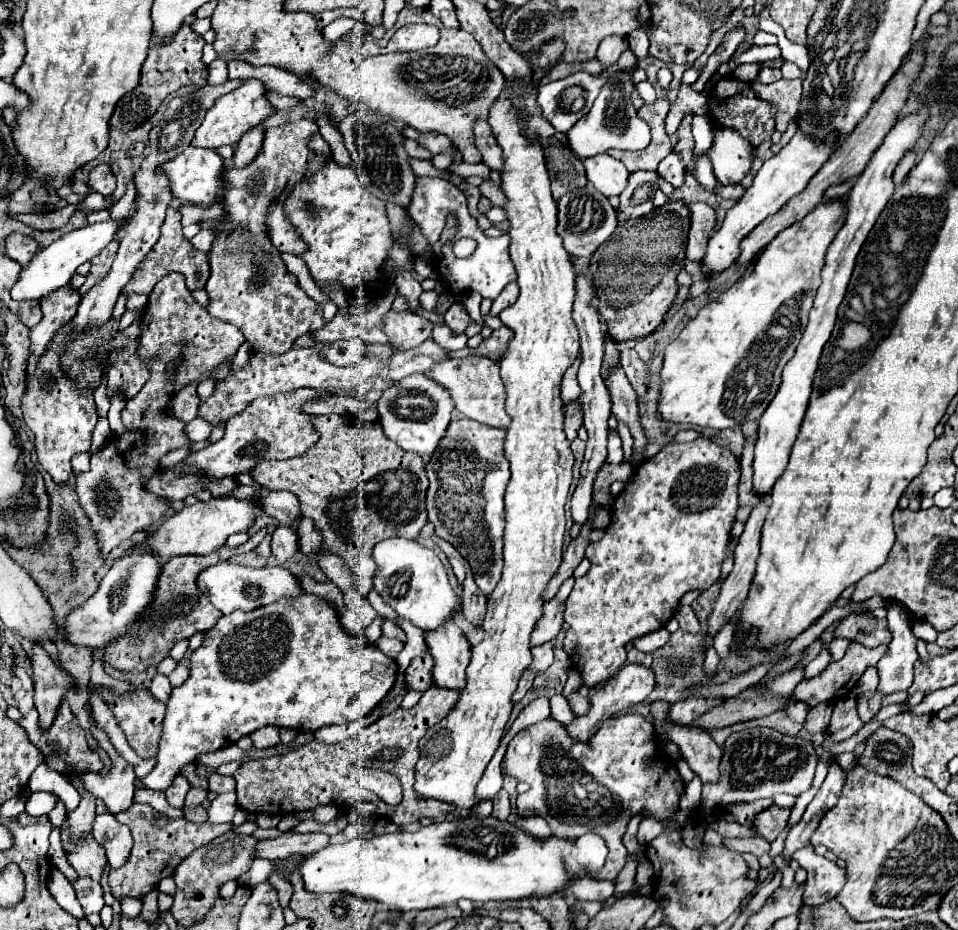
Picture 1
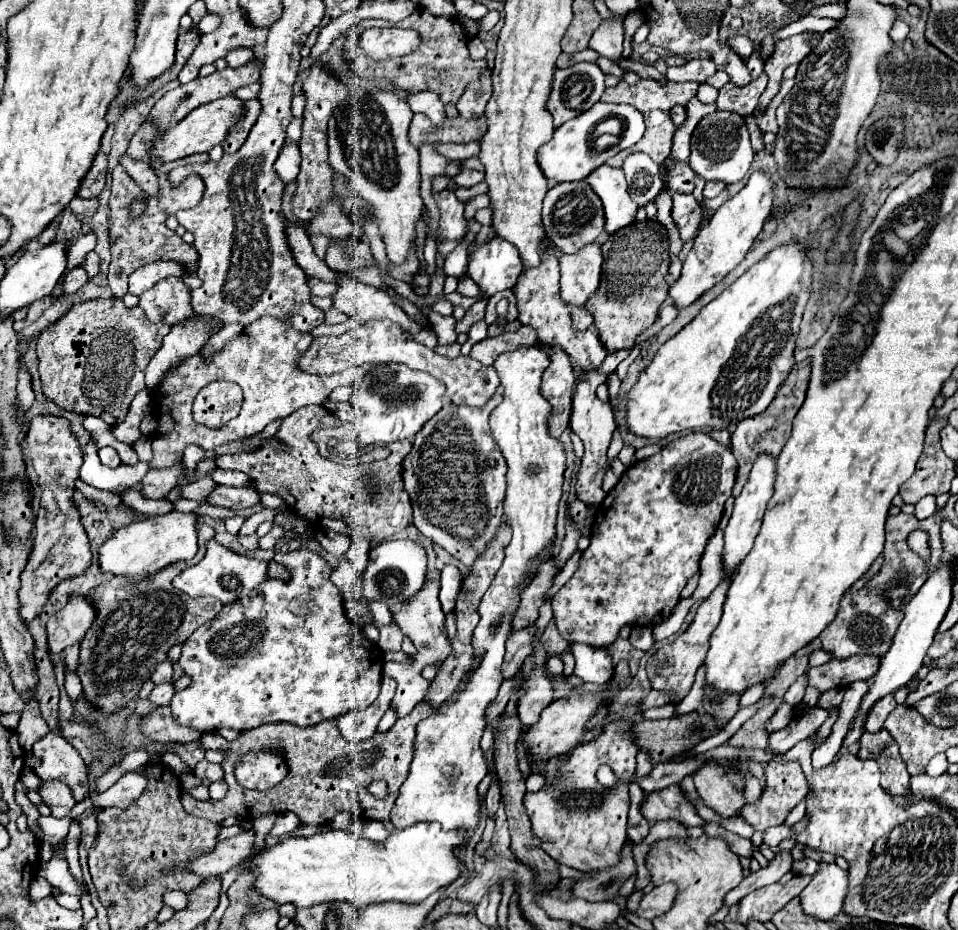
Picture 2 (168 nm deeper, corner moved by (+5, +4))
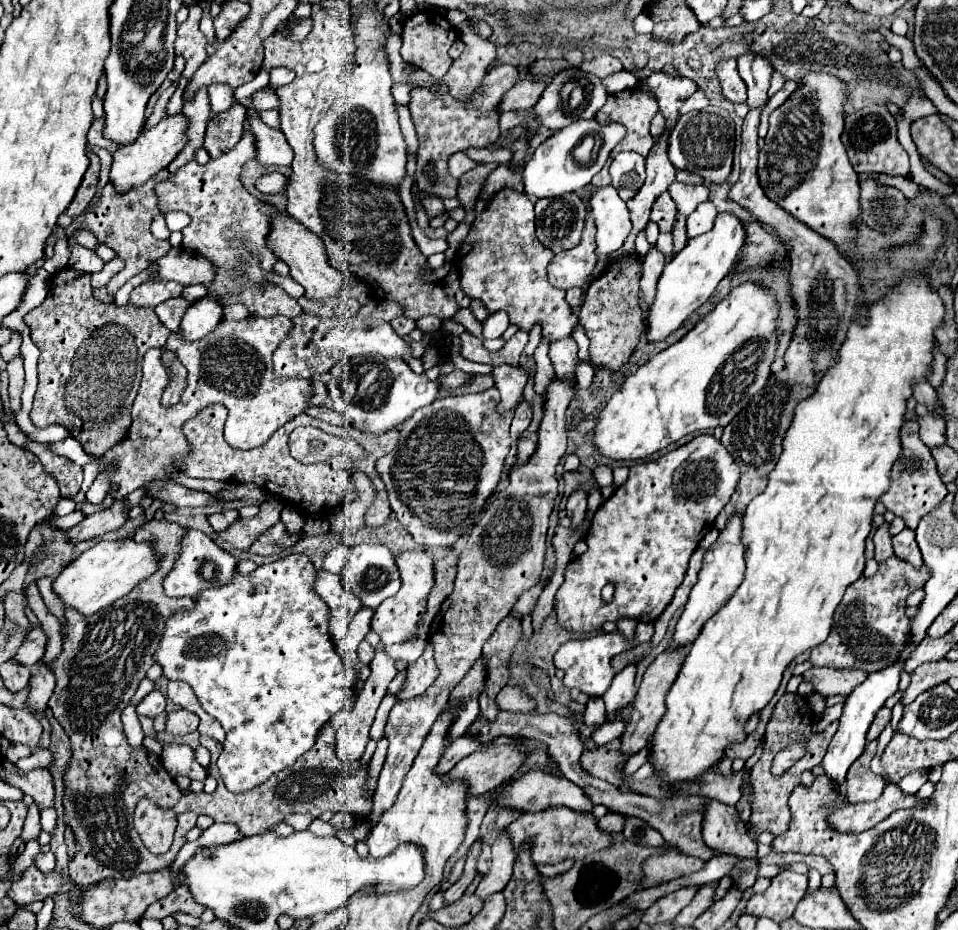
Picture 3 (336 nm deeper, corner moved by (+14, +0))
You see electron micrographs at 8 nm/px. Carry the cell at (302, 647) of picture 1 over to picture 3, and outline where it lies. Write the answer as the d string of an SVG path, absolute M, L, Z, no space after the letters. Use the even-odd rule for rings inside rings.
M292 554L292 556L276 560L272 564L258 566L248 576L236 574L226 586L202 590L198 596L194 596L194 608L192 610L184 610L184 612L180 610L180 612L172 614L164 624L160 644L154 652L154 662L162 666L162 674L168 680L180 680L180 682L190 684L190 688L194 690L194 694L196 694L198 702L202 704L202 708L208 714L212 714L222 724L222 728L226 730L226 740L222 744L223 749L216 764L226 788L232 790L232 792L246 792L248 788L254 788L256 784L262 784L264 780L268 780L268 776L272 776L280 770L284 770L286 766L294 764L294 760L298 756L302 756L304 752L308 752L314 746L318 730L336 712L344 710L344 706L350 700L350 694L352 694L352 688L354 688L354 674L348 668L344 668L342 658L336 652L336 648L334 648L334 644L328 636L328 608L324 608L322 600L316 600L316 594L312 592L312 580L316 580L316 570L314 570L310 558L306 554Z

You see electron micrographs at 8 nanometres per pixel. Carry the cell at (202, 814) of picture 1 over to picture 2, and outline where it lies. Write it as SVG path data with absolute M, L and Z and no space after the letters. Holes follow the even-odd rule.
M419 702L405 718L399 718L393 728L385 734L377 732L373 738L361 742L361 744L351 744L337 732L335 720L325 720L319 722L317 726L293 726L287 722L277 722L277 724L265 724L256 729L248 730L240 734L235 742L223 740L217 732L203 734L201 744L205 750L223 750L227 754L227 760L221 764L225 770L225 780L229 786L229 792L223 800L207 800L199 802L191 794L183 792L183 808L187 814L197 816L197 818L207 818L211 822L221 822L229 816L239 816L239 818L255 818L259 814L269 814L269 812L295 812L303 824L313 824L321 826L327 824L327 820L333 818L333 808L335 810L349 810L349 812L361 812L363 818L371 820L381 820L381 822L391 822L389 814L395 804L399 786L403 784L411 756L413 756L413 736L415 736L415 726L419 720L427 718L433 712L433 704L429 702ZM260 750L277 750L285 758L285 764L289 768L287 776L281 780L281 784L269 788L269 790L247 790L235 780L235 764L240 760L242 753L247 751L259 752ZM371 780L387 780L389 784L389 796L385 800L377 800L367 792L367 784Z

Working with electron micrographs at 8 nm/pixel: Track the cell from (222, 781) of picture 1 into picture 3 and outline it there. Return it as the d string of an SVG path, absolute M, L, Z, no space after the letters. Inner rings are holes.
M162 742L162 764L172 776L188 776L192 780L202 780L208 776L208 772L196 762L194 750L186 744L168 744Z

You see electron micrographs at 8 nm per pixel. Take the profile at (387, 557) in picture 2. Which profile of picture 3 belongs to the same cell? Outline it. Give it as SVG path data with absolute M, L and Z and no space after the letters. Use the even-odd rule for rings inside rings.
M356 544L350 548L350 554L346 558L346 564L342 568L342 582L346 590L350 590L366 608L376 608L380 606L386 598L394 596L400 588L400 574L394 564L394 554L382 546L382 544Z

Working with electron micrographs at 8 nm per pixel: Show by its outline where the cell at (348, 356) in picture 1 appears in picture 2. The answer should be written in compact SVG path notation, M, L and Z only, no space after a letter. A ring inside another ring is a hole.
M371 320L343 332L341 336L323 336L321 340L313 340L309 352L305 352L305 356L299 360L299 368L309 374L335 374L367 362L401 362L413 370L437 376L437 380L447 386L445 398L455 406L483 408L501 384L493 366L483 366L471 356L457 356L453 360L447 356L439 356L431 348L411 340L411 334L401 332L401 328L397 328L397 324L389 324L389 320Z

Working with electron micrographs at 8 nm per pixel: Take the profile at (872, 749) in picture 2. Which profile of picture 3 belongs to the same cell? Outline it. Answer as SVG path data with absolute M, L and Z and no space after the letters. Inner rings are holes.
M870 742L864 750L864 754L860 756L860 760L856 760L856 764L852 764L852 768L848 770L846 776L846 798L850 804L856 802L868 802L868 800L876 800L880 798L882 790L884 790L884 778L876 776L870 770L870 760L876 754L876 742Z

